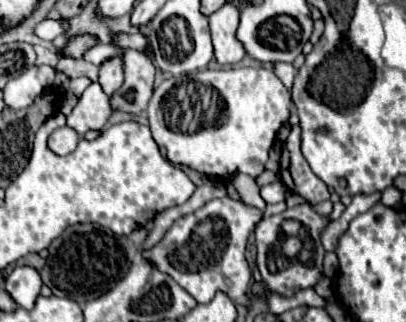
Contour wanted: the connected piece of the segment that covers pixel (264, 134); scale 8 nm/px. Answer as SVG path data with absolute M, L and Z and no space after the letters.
M228 68L228 70L204 70L194 78L204 86L212 86L224 100L222 118L212 126L202 126L194 132L172 130L166 126L162 100L172 88L172 78L164 80L148 104L150 130L158 146L166 148L166 156L172 164L192 168L218 182L228 182L234 174L242 172L256 178L264 172L268 152L274 144L276 132L290 118L290 92L272 70L264 68Z

